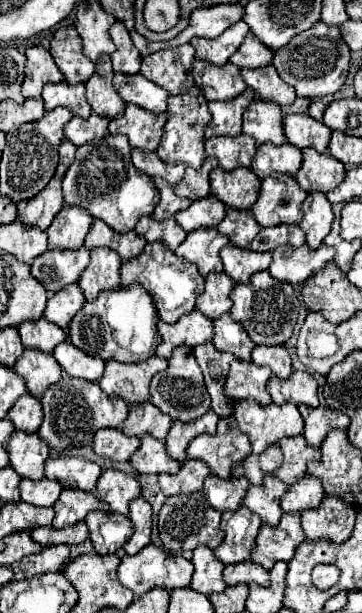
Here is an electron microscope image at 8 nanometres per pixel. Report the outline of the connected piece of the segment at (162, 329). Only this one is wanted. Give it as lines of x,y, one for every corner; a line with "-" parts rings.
197,309
185,317
181,317
181,321
169,325
159,321
157,323
157,331
161,335
161,343
157,345
155,353
159,357
169,357
171,351
179,345
187,345
187,347
197,347
205,341
213,339
213,321
207,319
203,313
199,313

